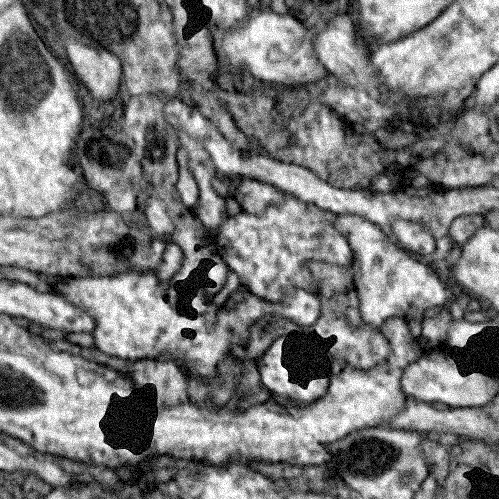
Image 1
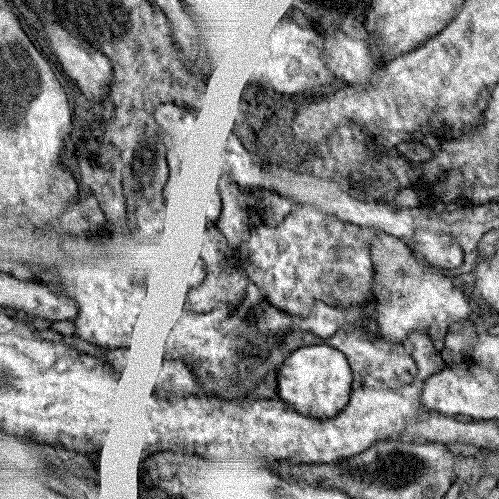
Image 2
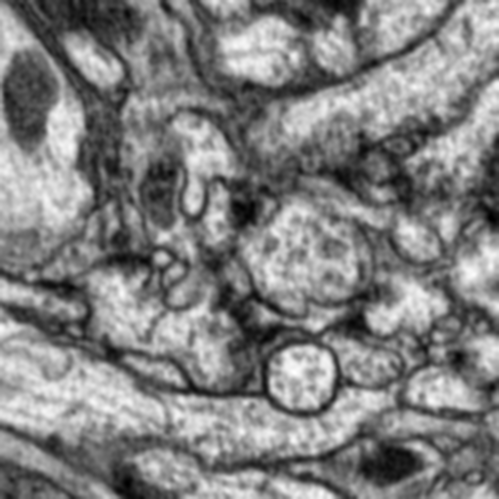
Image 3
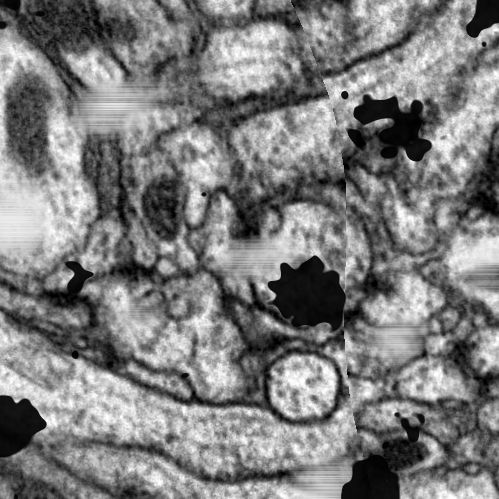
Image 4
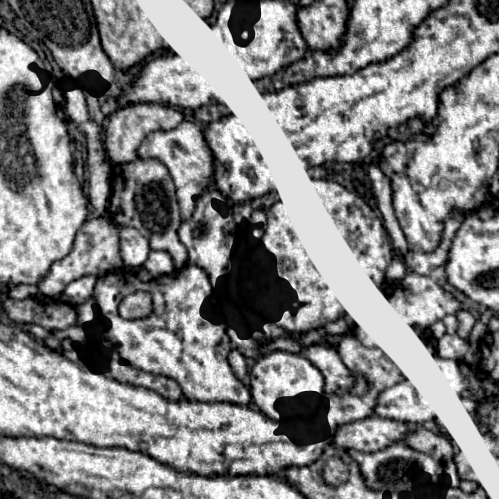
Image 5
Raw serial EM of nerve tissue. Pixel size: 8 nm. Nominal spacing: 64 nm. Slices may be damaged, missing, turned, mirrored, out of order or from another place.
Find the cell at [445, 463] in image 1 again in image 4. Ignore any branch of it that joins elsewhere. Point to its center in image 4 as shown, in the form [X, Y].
[469, 449]

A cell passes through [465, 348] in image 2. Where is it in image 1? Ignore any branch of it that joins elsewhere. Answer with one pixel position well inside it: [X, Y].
[435, 330]

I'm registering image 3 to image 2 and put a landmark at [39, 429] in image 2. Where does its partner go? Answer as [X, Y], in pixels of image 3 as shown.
[62, 437]

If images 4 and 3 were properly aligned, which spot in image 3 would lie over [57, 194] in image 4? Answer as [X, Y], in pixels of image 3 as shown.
[55, 184]

